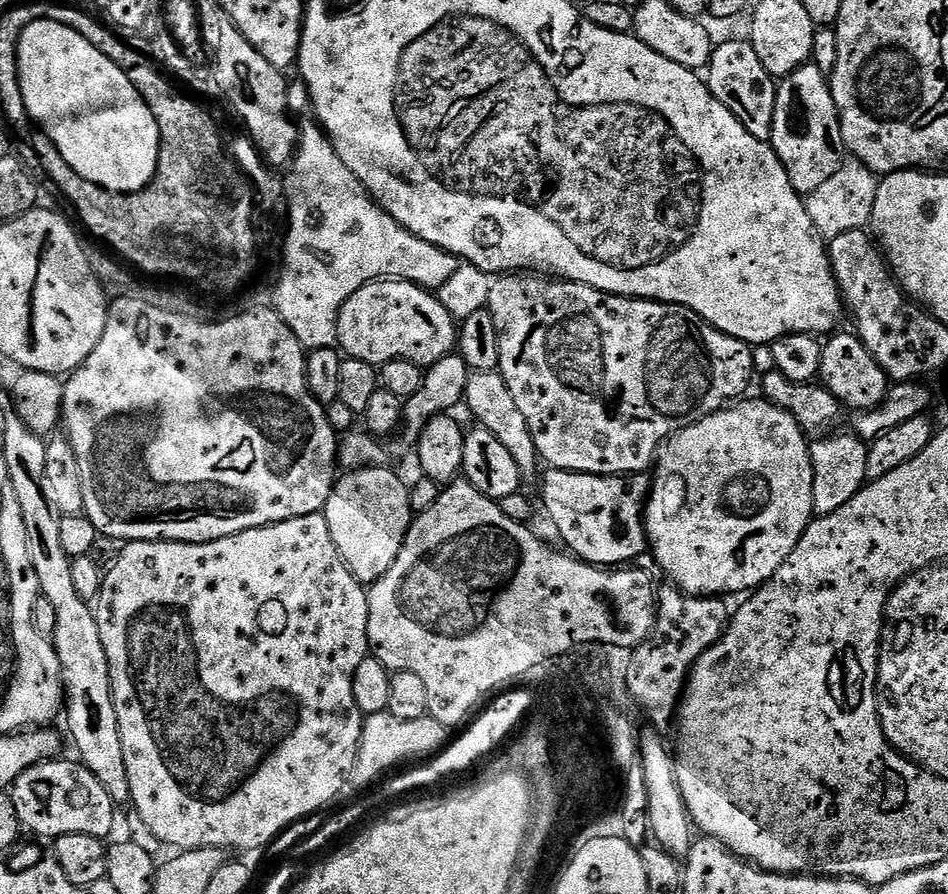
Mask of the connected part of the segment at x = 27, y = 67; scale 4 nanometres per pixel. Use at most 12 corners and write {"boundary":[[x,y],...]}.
{"boundary":[[18,42],[28,115],[78,175],[140,192],[160,126],[99,43]]}

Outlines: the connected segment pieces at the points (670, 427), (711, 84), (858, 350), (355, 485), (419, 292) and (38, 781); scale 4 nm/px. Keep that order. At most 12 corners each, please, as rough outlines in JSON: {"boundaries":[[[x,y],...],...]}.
{"boundaries":[[[492,280],[498,373],[545,465],[647,473],[747,393],[694,310]],[[747,39],[717,43],[712,96],[771,141],[778,84]],[[851,331],[823,341],[818,380],[845,409],[870,412],[890,381]],[[388,466],[333,483],[322,515],[354,578],[394,566],[413,522]],[[362,286],[340,311],[345,357],[431,366],[457,351],[439,295]],[[79,762],[27,768],[10,789],[27,831],[108,838],[117,805]]]}

